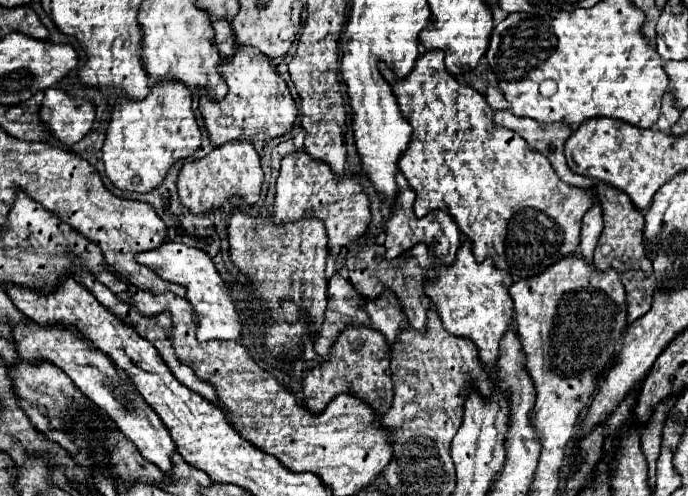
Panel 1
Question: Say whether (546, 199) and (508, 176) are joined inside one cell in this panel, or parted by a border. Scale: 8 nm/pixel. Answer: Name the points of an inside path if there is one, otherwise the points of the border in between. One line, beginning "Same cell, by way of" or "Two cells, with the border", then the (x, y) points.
Same cell, by way of (548, 194)

